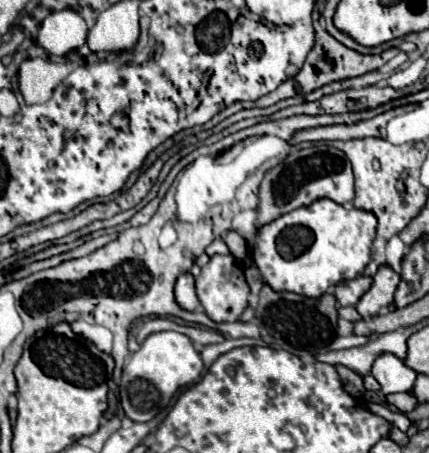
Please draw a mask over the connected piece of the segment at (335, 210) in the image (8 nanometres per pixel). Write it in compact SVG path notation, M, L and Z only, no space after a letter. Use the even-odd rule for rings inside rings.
M320 198L310 206L302 206L258 228L252 242L252 260L272 290L320 298L338 282L356 278L364 272L370 262L374 236L376 216L372 212Z

